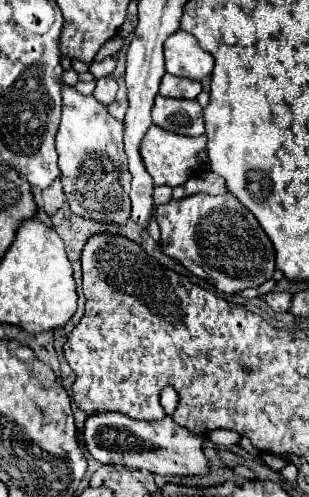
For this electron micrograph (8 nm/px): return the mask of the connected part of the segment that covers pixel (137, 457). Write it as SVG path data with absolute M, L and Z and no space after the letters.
M97 413L85 421L85 445L101 463L147 469L167 477L211 475L211 463L203 453L203 437L177 425L169 415L161 421L135 421L121 413Z

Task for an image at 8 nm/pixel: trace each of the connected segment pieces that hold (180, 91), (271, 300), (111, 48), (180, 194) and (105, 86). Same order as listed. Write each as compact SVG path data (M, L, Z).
M165 73L159 93L165 97L179 97L179 99L195 99L201 93L201 83L187 77L173 77Z
M267 293L267 295L261 295L259 299L263 299L273 311L287 311L291 305L289 293Z
M113 37L113 39L109 39L101 49L99 49L99 53L97 53L97 57L95 57L95 61L103 61L103 59L107 59L107 57L113 57L113 55L117 55L119 53L119 49L123 47L123 37Z
M203 173L203 175L195 175L191 177L185 185L175 187L172 190L172 197L180 200L195 193L209 193L209 195L223 195L225 189L225 181L215 175L215 173Z
M105 77L105 79L97 79L97 87L93 91L93 97L103 103L109 105L111 101L115 101L115 93L117 93L117 81L113 77Z

